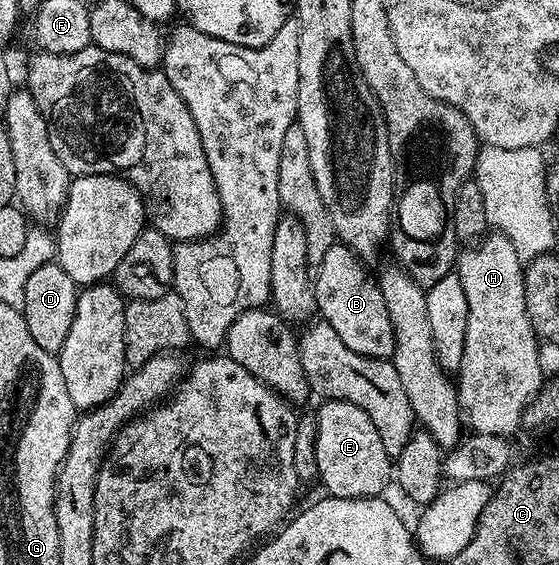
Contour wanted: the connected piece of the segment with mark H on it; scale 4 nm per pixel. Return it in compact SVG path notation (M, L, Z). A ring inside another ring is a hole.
M493 230L484 238L476 241L472 246L466 247L464 251L458 255L455 265L455 271L459 282L463 282L463 294L467 294L467 342L463 344L463 362L459 369L459 377L456 381L457 400L461 403L463 420L466 425L469 424L474 433L482 432L483 434L495 434L496 436L514 435L513 431L517 427L522 427L525 419L525 408L530 402L537 397L537 391L540 390L543 383L543 371L538 356L539 337L537 331L533 328L531 318L527 314L527 302L525 301L525 268L523 262L519 258L519 254L515 254L515 246L511 246L511 242L499 231Z

